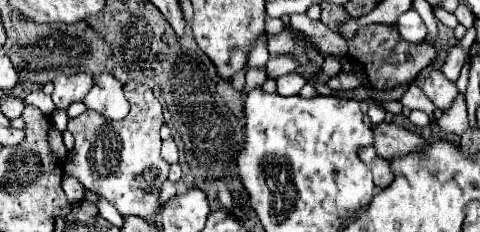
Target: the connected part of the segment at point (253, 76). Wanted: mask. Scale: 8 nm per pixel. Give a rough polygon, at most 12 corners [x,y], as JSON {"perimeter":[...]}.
{"perimeter":[[246,68],[244,92],[262,86],[266,80],[264,68]]}

